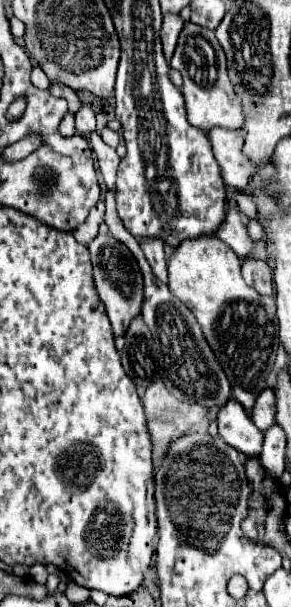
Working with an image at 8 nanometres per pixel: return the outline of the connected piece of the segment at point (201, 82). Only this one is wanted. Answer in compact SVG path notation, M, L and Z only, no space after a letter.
M186 22L180 32L178 46L172 56L170 66L180 70L182 78L184 78L182 94L186 100L186 112L188 112L188 120L192 126L196 126L204 132L208 132L212 126L222 126L222 128L232 128L232 130L242 126L242 120L244 120L242 104L236 98L234 88L228 80L224 50L222 50L220 42L216 40L214 30Z

